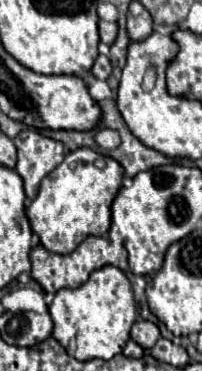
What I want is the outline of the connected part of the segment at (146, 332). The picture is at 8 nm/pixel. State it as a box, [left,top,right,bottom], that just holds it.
[132,321,160,349]

